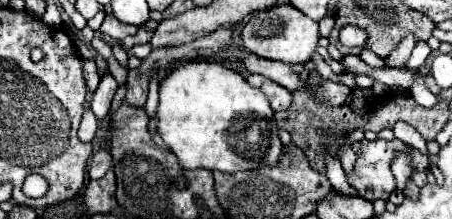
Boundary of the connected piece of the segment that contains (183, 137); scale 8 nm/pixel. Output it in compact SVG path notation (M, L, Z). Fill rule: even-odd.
M193 61L177 67L159 85L157 107L157 131L169 149L177 155L185 169L209 169L223 173L237 173L243 169L257 169L261 165L275 165L281 153L281 141L277 135L277 123L269 101L263 91L251 87L239 73L219 63Z

